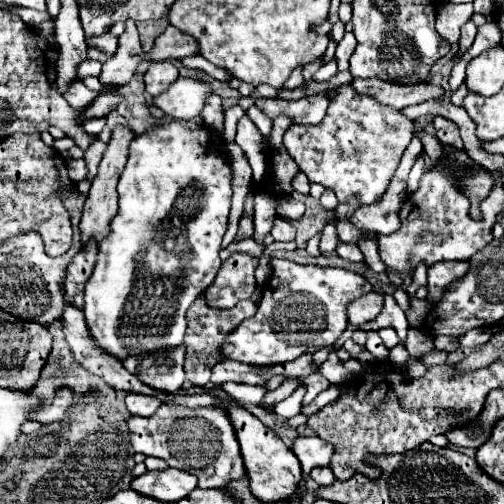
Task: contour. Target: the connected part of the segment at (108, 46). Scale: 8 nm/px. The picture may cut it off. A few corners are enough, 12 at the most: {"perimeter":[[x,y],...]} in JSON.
{"perimeter":[[111,33],[103,37],[87,37],[87,47],[95,47],[113,55],[117,37]]}

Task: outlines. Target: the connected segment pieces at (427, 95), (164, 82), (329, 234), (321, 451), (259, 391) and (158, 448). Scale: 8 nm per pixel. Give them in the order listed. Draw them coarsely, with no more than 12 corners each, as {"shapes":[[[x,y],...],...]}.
{"shapes":[[[353,79],[355,91],[395,109],[437,99],[437,85]],[[169,61],[151,63],[143,75],[145,91],[159,97],[177,77]],[[327,221],[321,243],[323,253],[333,253],[341,239],[335,221]],[[317,435],[297,437],[291,449],[305,475],[327,467],[335,447]],[[223,383],[219,391],[245,405],[263,407],[265,389]],[[161,405],[127,421],[137,453],[201,489],[245,475],[217,407]]]}

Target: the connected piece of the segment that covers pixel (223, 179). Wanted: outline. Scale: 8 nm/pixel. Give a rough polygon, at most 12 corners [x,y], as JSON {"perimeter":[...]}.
{"perimeter":[[200,116],[131,141],[85,285],[119,361],[183,345],[233,167]]}

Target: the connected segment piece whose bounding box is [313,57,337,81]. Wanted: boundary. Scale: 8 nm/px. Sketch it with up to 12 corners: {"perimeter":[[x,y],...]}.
{"perimeter":[[333,57],[313,75],[325,81],[337,73],[337,57]]}

